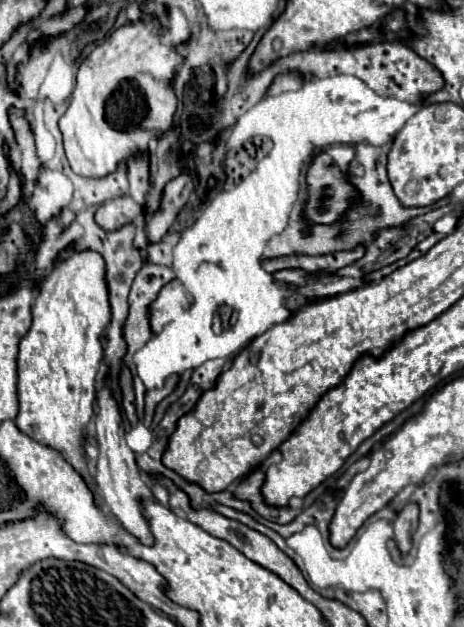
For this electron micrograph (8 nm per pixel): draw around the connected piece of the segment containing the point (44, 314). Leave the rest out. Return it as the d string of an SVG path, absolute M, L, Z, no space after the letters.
M72 249L66 259L60 259L46 273L44 281L38 287L38 297L32 307L32 327L20 341L18 355L18 401L20 413L16 417L16 425L20 431L30 435L32 439L46 443L54 449L60 449L62 455L72 463L76 471L90 483L86 473L86 463L80 453L82 433L88 421L94 415L94 399L96 399L96 375L104 359L102 335L112 319L110 303L108 303L108 283L106 283L106 263L104 257L96 251L76 251Z

